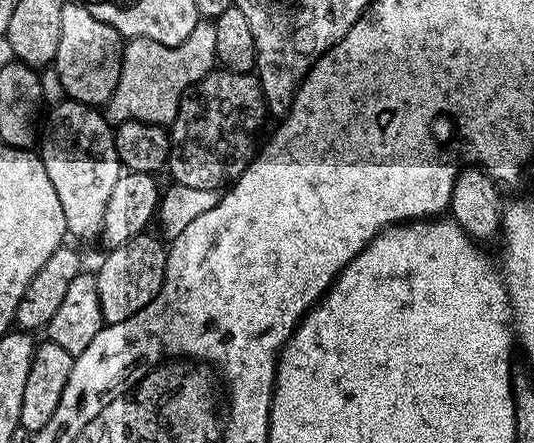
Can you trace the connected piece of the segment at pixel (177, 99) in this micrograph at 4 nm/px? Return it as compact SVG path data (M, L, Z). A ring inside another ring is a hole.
M206 19L199 20L182 45L161 45L143 37L127 40L122 50L122 70L116 91L104 106L106 120L111 123L147 121L169 126L187 89L215 68L215 55L216 31Z

